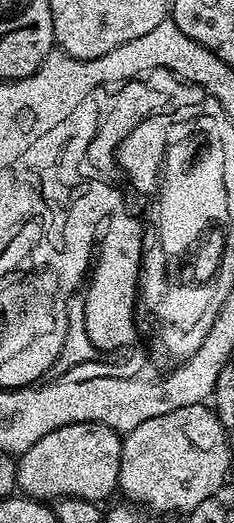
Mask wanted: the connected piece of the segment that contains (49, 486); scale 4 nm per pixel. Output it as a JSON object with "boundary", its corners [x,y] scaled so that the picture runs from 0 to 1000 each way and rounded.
{"boundary":[[[316,807],[265,815],[248,822],[214,822],[145,853],[128,853],[107,864],[81,866],[68,897],[73,935],[98,946],[175,960],[252,956],[261,948],[312,948],[355,956],[406,956],[444,960],[444,954],[483,939],[500,939],[513,916],[513,878],[521,876],[521,834],[470,815],[419,807]]]}

